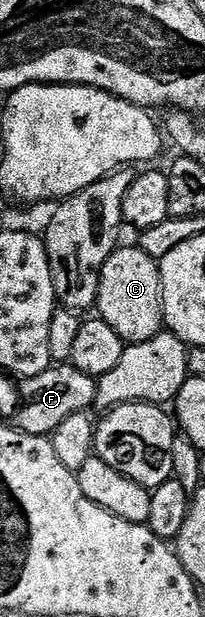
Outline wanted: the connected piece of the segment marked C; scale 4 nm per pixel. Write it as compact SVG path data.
M117 247L100 269L100 286L95 308L100 309L99 320L105 321L128 345L146 343L165 328L160 262L139 247Z

